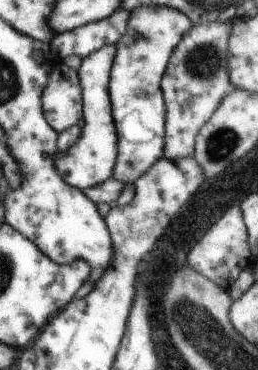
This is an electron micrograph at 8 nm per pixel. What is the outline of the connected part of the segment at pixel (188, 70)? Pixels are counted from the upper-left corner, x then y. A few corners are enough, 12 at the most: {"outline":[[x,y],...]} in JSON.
{"outline":[[233,20],[194,24],[160,85],[163,158],[193,156],[234,90]]}

